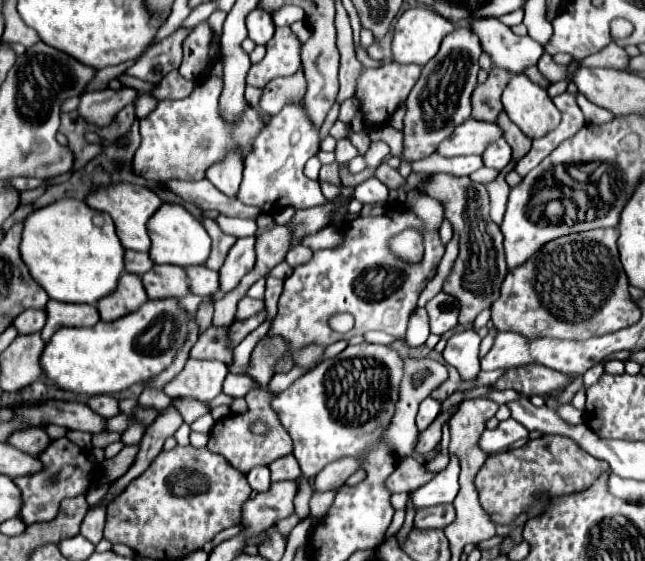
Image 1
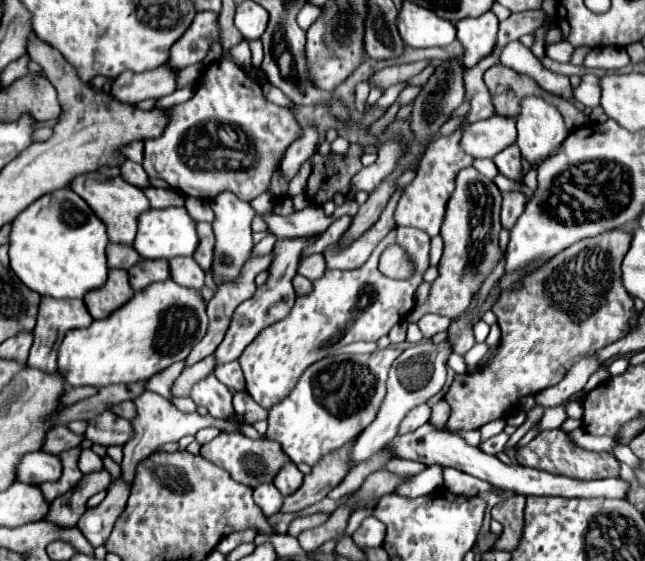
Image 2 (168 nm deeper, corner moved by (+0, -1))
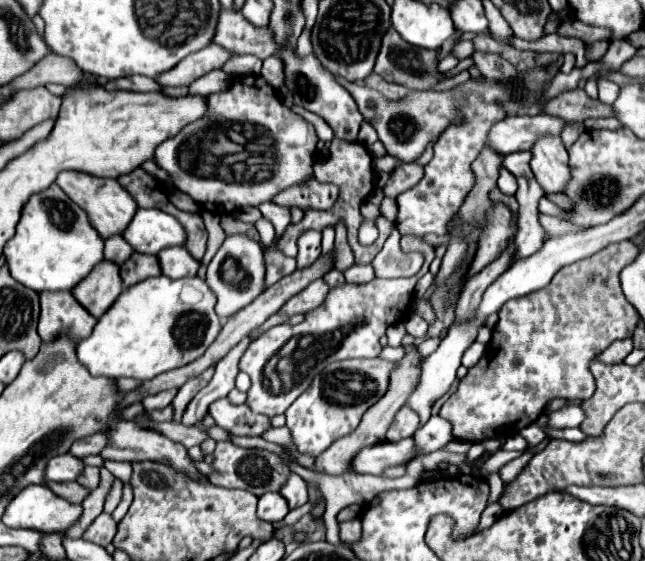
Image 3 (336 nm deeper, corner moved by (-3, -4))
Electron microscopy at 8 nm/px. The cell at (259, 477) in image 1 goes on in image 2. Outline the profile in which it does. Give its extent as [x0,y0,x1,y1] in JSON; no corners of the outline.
[253,483,283,517]

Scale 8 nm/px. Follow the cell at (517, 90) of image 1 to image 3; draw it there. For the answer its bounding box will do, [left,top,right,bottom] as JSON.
[530,136,570,192]

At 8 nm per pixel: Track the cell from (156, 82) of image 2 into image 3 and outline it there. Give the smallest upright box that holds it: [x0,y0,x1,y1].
[154,44,230,88]

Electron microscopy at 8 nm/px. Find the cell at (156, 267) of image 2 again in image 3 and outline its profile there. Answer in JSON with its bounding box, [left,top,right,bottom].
[120,252,160,288]

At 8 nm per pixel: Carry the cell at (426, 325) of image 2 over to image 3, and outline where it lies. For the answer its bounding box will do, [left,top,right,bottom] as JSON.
[406,314,428,338]

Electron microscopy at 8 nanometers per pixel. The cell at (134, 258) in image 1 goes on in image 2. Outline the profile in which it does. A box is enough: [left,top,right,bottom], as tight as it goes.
[107,243,139,269]

